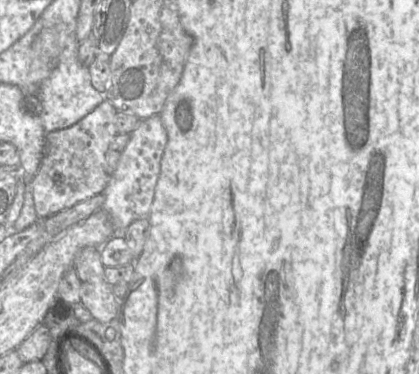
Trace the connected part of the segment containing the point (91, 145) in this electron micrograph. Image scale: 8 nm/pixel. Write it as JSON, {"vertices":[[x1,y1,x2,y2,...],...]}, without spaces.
{"vertices":[[105,98,92,112,76,124,45,133,44,153,40,166,35,176,30,177,34,206,38,218,47,218,92,196,103,193,110,177,105,170,105,154,110,143,117,135,115,126,117,112,112,103]]}

